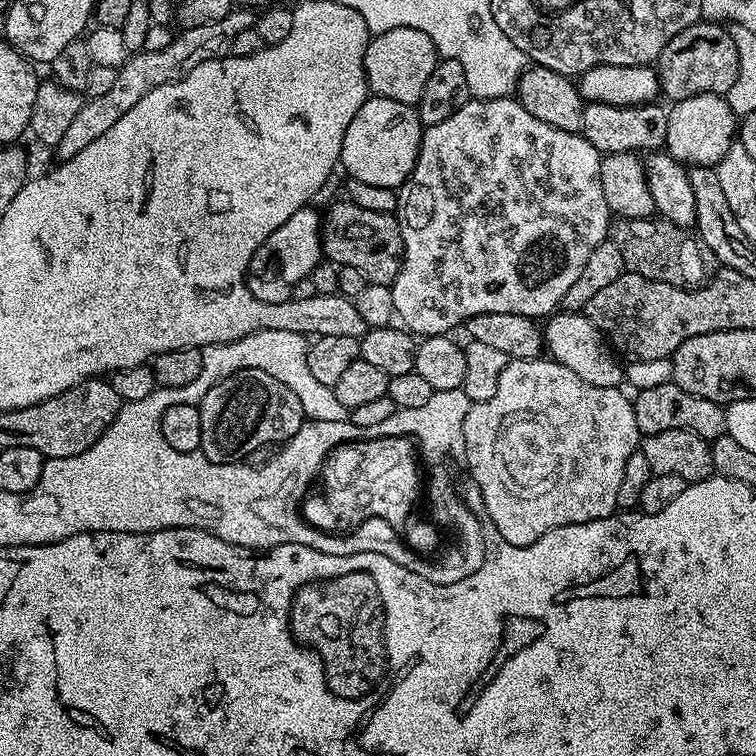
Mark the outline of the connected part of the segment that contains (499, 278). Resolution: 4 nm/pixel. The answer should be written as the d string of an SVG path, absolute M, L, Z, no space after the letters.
M506 96L493 100L469 98L462 110L454 110L450 118L427 125L414 170L398 189L402 201L398 208L398 219L404 239L404 261L390 287L399 323L413 336L423 338L455 333L459 324L460 327L467 325L468 320L478 314L522 314L533 318L552 316L563 305L566 290L570 290L578 274L582 274L582 266L586 266L590 254L594 254L594 246L603 242L610 232L610 213L606 206L606 194L602 194L601 159L601 152L590 146L590 142L586 142L586 138L579 132L546 126L546 122L538 122L534 114L529 114L519 100Z

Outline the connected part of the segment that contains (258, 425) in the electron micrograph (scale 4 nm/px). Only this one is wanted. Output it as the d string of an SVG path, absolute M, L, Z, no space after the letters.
M242 370L222 378L199 400L198 407L202 418L199 451L215 464L243 461L267 444L283 445L306 423L298 394L262 370Z

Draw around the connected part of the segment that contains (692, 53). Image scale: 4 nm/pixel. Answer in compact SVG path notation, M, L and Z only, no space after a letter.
M701 22L666 42L658 61L660 90L672 102L703 92L727 94L738 77L738 70L738 50L729 29L720 22Z

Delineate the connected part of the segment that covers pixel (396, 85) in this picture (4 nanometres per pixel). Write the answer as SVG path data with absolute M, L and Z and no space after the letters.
M395 28L375 33L368 42L368 90L373 96L394 98L413 106L419 105L422 90L430 79L438 59L438 53L430 34L413 28Z

